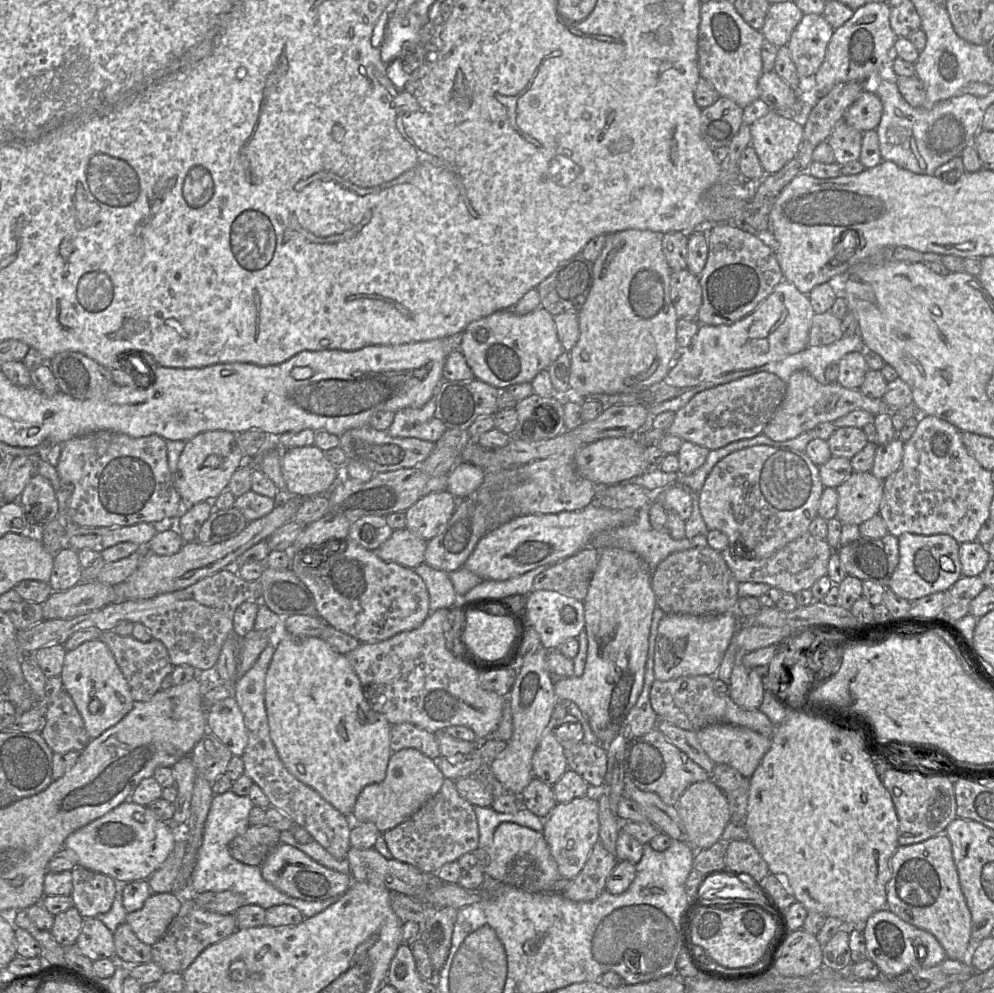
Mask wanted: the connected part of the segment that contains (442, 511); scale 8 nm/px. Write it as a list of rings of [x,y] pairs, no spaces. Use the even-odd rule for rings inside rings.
[[[448,491],[423,496],[405,511],[406,529],[426,541],[431,540],[448,523],[457,501]]]

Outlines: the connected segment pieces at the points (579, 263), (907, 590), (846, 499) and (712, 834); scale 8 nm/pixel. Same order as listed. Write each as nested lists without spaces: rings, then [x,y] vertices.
[[[581,252],[562,261],[558,267],[536,288],[539,292],[541,306],[552,316],[565,312],[576,312],[585,303],[593,281],[593,262],[586,260]]]
[[[905,532],[898,537],[899,563],[889,581],[897,595],[909,601],[948,590],[961,576],[960,543],[948,534],[920,535]]]
[[[871,471],[854,472],[836,487],[836,518],[842,524],[860,525],[880,511],[884,481]]]
[[[711,779],[690,785],[676,803],[682,819],[688,843],[695,851],[707,849],[720,841],[721,835],[730,822],[730,810],[724,792]]]

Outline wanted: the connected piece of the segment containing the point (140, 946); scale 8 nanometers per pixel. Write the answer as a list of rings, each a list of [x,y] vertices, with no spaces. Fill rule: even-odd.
[[[127,922],[120,924],[113,934],[114,958],[120,964],[130,967],[152,961],[152,945],[140,941]]]

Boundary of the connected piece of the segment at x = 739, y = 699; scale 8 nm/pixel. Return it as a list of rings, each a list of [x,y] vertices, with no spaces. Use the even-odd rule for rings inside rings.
[[[736,661],[730,678],[730,698],[745,710],[756,710],[762,703],[763,695],[762,677],[755,669],[747,668],[740,661]]]

